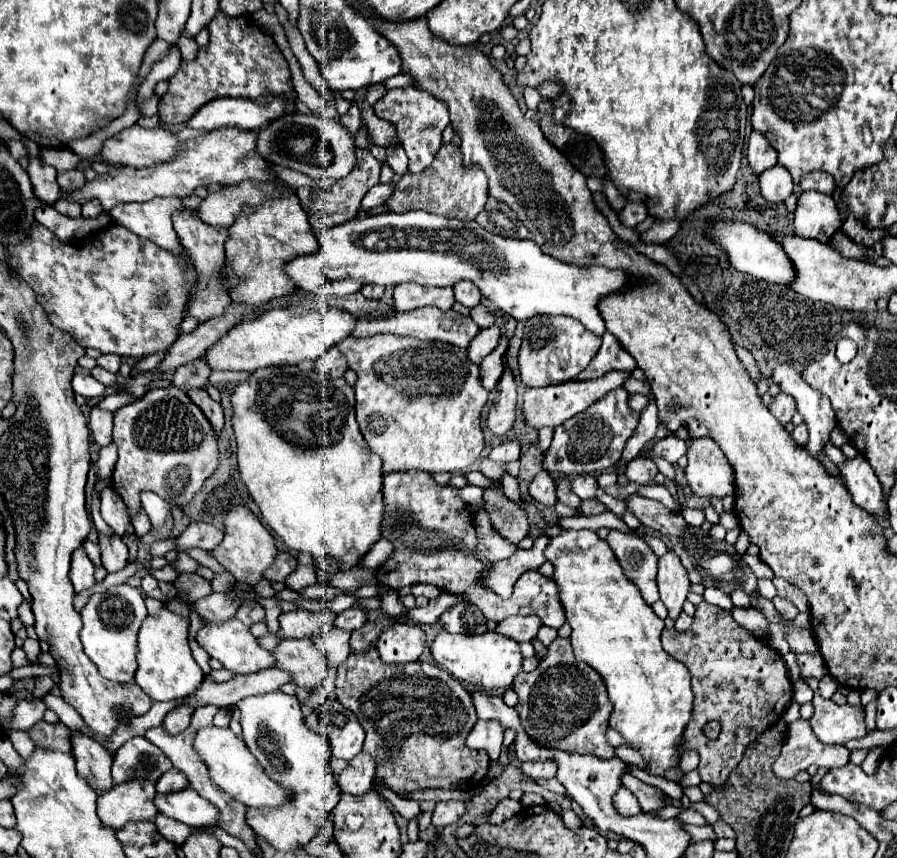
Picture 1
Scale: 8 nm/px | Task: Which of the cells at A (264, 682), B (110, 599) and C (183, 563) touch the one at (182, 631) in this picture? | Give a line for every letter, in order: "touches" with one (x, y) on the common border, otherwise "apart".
A: touches (195, 690)
B: touches (137, 648)
C: apart

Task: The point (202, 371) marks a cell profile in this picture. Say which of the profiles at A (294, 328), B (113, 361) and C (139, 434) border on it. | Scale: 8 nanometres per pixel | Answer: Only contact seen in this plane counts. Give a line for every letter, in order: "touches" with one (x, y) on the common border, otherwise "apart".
A: touches (206, 363)
B: apart
C: touches (179, 388)

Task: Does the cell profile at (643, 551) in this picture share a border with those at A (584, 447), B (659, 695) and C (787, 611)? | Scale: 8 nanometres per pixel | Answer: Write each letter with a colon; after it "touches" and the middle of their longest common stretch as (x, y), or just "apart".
A: apart
B: touches (626, 573)
C: apart

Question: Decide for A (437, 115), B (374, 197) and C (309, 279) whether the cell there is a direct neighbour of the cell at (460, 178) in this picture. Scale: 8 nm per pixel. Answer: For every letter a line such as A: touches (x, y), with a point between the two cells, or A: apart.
A: touches (429, 164)
B: touches (391, 196)
C: touches (430, 212)

